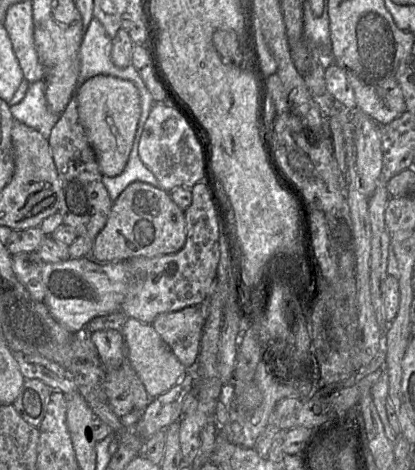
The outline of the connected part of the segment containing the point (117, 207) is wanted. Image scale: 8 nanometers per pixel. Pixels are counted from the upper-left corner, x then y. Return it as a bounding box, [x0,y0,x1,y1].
[90,183,185,263]

